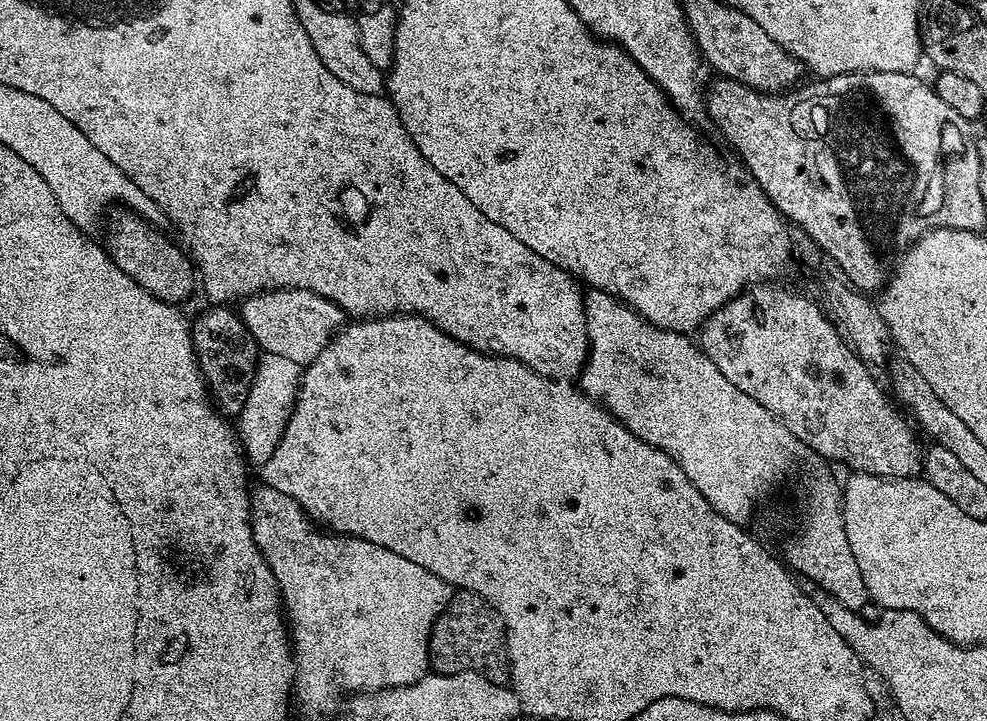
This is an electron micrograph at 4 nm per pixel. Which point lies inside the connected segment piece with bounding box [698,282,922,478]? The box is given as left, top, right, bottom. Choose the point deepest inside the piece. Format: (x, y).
(777, 346)

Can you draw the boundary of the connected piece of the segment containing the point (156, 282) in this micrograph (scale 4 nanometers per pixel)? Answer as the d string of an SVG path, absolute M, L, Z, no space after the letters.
M120 210L113 218L112 233L108 236L108 244L106 243L108 256L118 266L118 270L130 274L130 278L134 278L134 282L138 282L142 290L154 294L154 298L167 304L183 305L183 300L195 288L197 291L197 269L189 253L175 239L167 240L158 229L151 228L140 216L143 215L132 210Z

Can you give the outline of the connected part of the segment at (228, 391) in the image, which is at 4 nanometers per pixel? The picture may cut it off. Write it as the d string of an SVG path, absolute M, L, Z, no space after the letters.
M208 306L204 313L192 324L192 345L196 347L196 360L200 364L200 373L204 375L211 399L221 416L225 418L239 417L242 406L246 402L246 394L250 394L250 382L254 382L258 349L250 330L242 322L239 311L228 306Z

